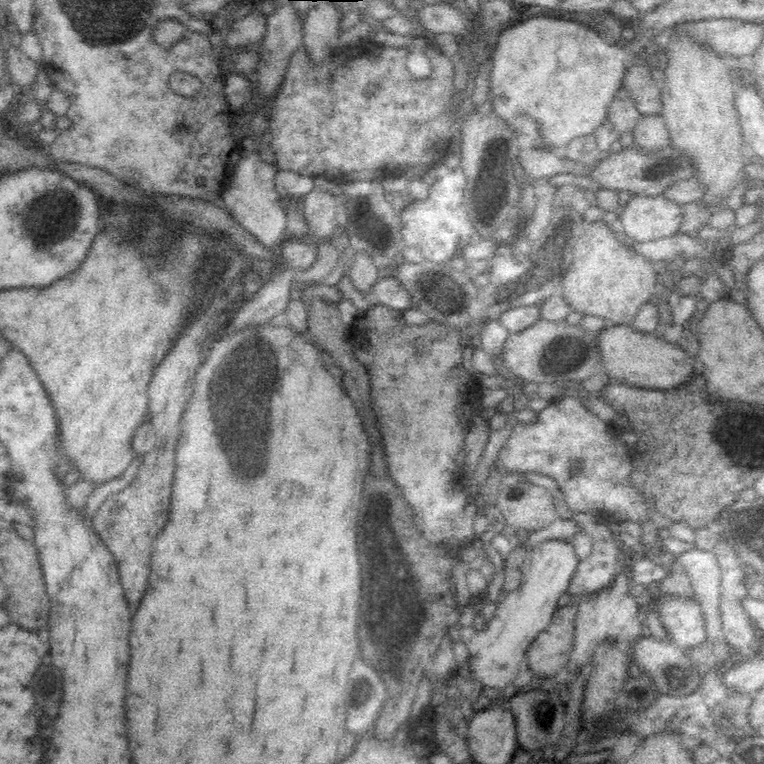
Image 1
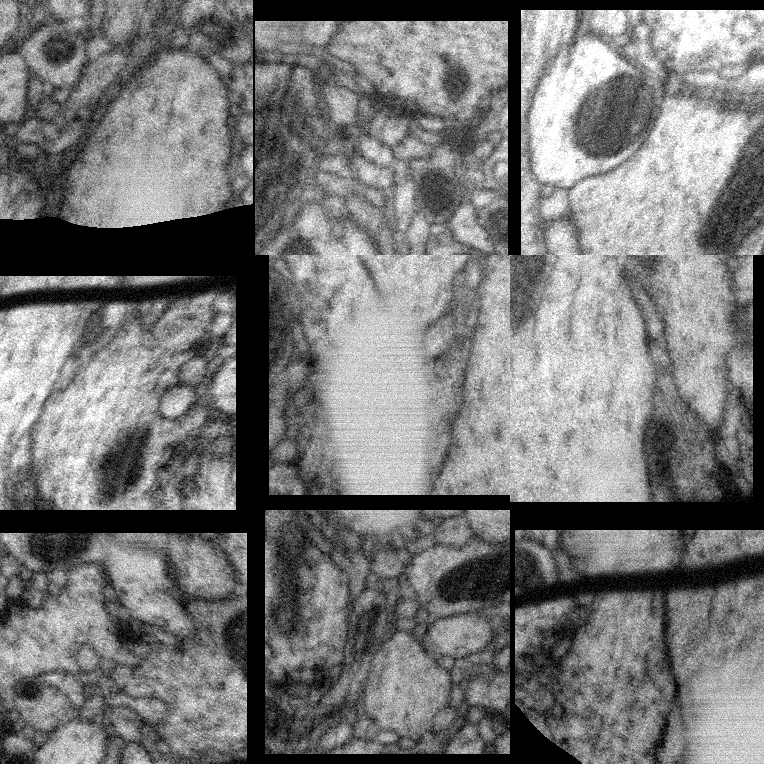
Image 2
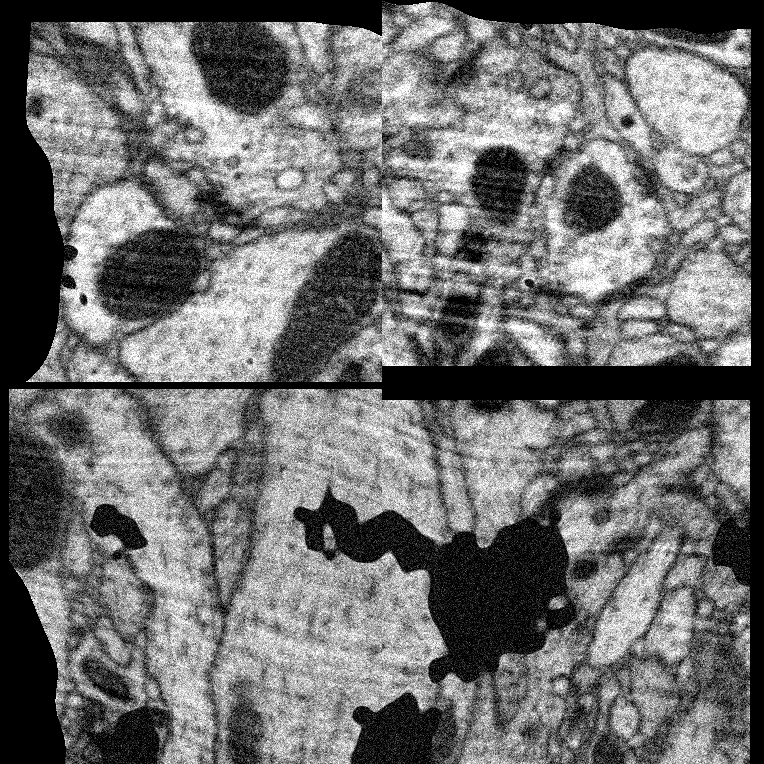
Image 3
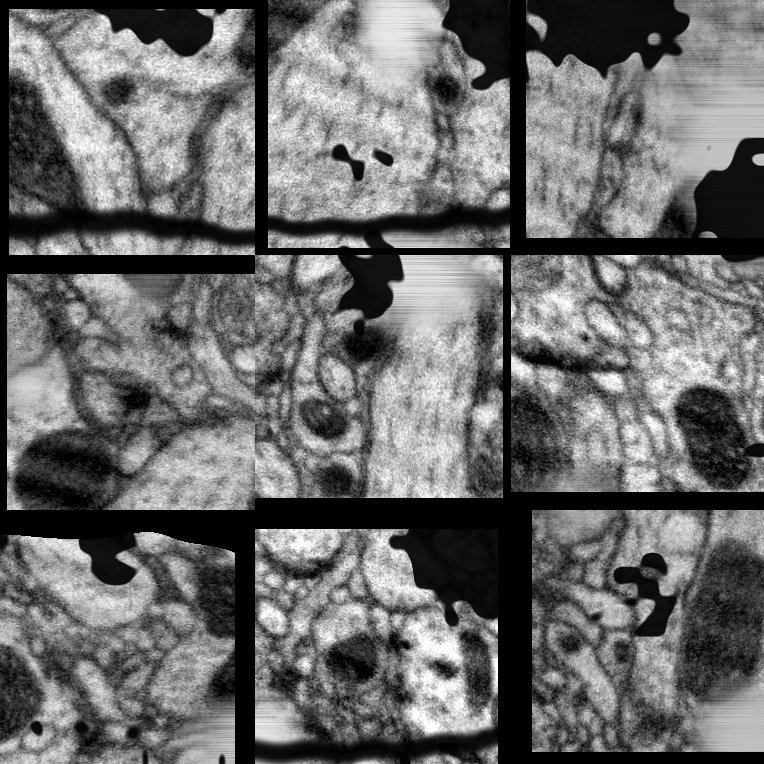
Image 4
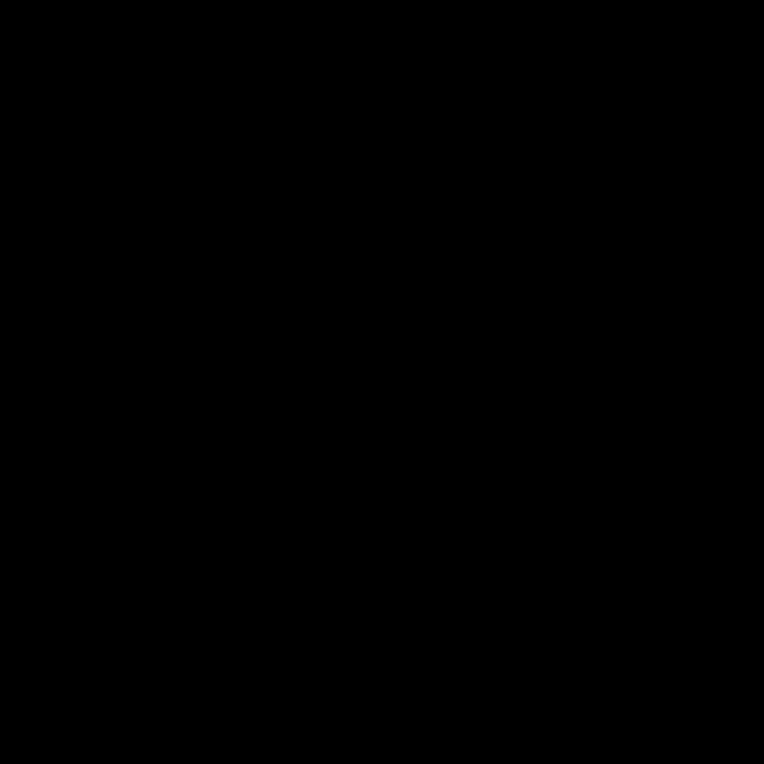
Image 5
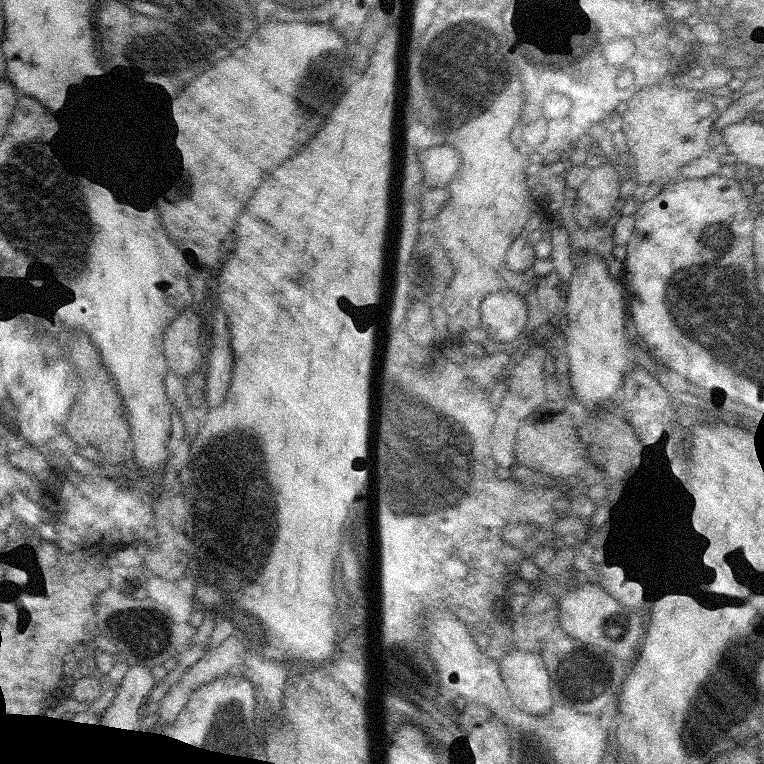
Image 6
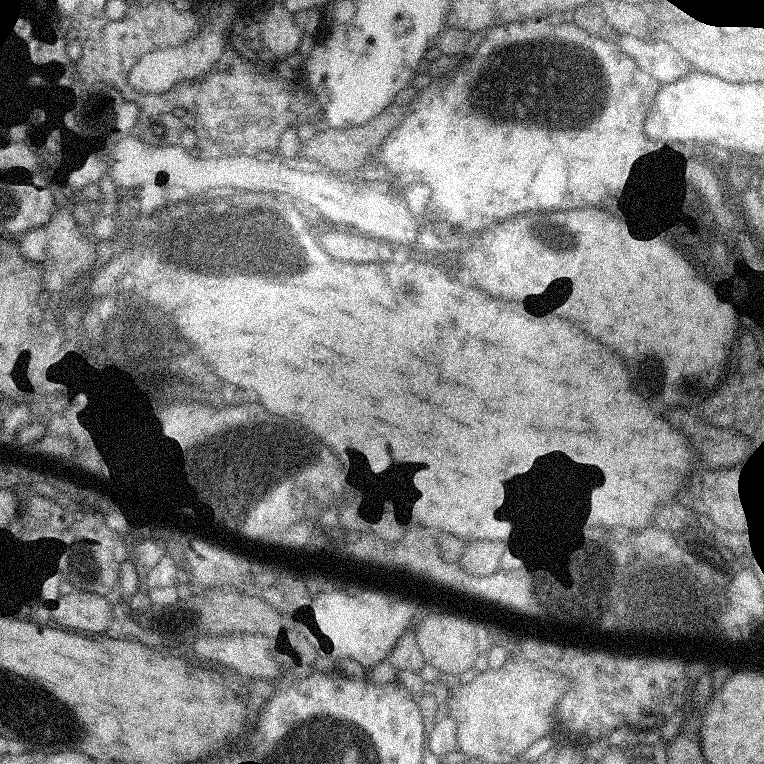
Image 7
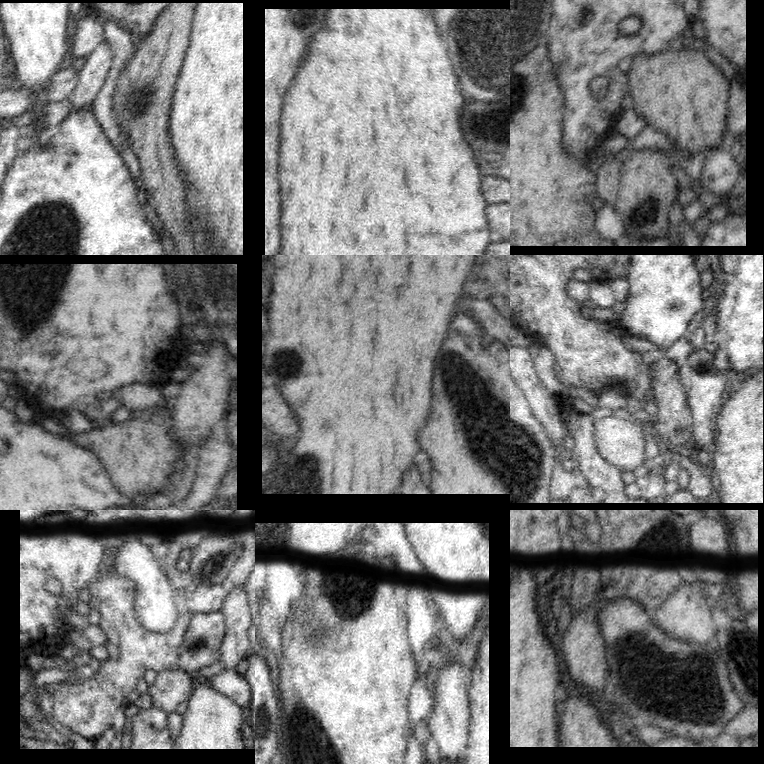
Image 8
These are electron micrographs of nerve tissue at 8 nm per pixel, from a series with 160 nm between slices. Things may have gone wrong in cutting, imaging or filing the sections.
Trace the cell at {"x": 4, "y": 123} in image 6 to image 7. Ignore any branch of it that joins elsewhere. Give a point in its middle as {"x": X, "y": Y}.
{"x": 659, "y": 60}

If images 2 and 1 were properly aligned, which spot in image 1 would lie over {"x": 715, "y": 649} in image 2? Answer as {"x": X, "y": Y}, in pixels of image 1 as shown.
{"x": 186, "y": 739}

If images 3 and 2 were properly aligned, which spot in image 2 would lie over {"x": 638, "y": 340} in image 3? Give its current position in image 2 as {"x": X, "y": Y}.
{"x": 348, "y": 736}

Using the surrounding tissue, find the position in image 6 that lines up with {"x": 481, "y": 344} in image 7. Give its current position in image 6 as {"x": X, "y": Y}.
{"x": 300, "y": 227}

